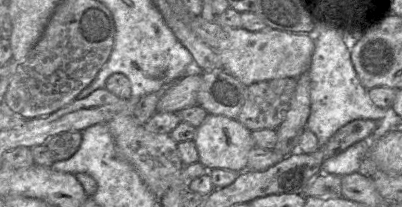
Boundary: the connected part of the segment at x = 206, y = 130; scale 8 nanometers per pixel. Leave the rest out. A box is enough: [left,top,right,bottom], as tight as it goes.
[194,114,255,172]

